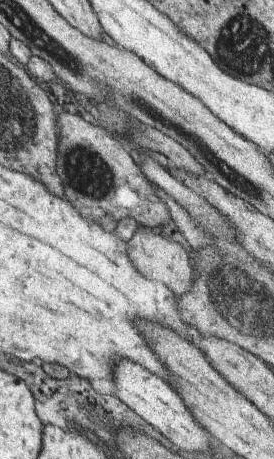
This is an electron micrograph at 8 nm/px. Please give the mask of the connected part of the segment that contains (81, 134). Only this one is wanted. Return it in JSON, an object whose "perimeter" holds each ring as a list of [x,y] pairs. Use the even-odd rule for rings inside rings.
{"perimeter":[[[67,110],[57,115],[57,125],[60,139],[56,171],[64,187],[63,197],[81,216],[94,224],[105,215],[117,223],[133,217],[140,227],[151,231],[172,227],[169,210],[159,201],[151,183],[143,177],[142,169],[105,127],[86,121],[85,114],[71,114]]]}

